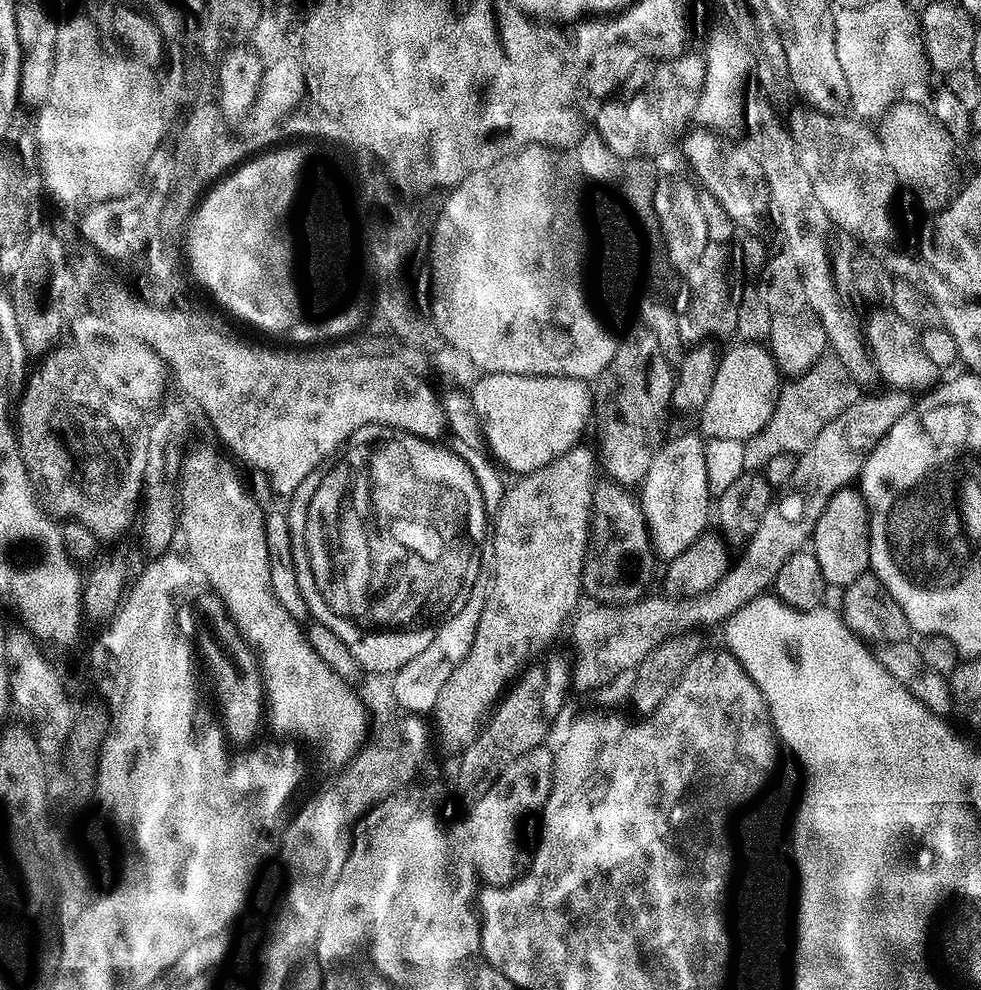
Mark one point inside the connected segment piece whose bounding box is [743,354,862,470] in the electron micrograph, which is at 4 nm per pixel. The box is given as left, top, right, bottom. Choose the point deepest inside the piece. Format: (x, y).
(826, 388)

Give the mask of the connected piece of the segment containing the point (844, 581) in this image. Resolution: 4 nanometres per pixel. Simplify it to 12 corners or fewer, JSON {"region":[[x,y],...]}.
{"region":[[855,487],[826,502],[810,537],[825,585],[869,571],[868,509]]}

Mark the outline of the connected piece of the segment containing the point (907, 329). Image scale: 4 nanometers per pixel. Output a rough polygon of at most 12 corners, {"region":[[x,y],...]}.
{"region":[[880,308],[862,328],[866,352],[892,390],[937,383],[921,337]]}

